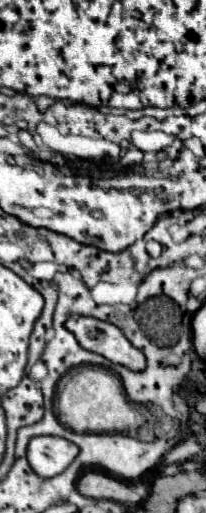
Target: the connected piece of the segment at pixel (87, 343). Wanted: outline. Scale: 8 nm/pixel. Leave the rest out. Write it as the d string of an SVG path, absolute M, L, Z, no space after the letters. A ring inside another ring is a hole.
M79 318L79 320L67 320L65 324L77 338L77 342L101 356L105 356L113 364L121 364L129 370L141 372L145 370L145 356L141 350L137 350L123 332L103 320L97 318Z

